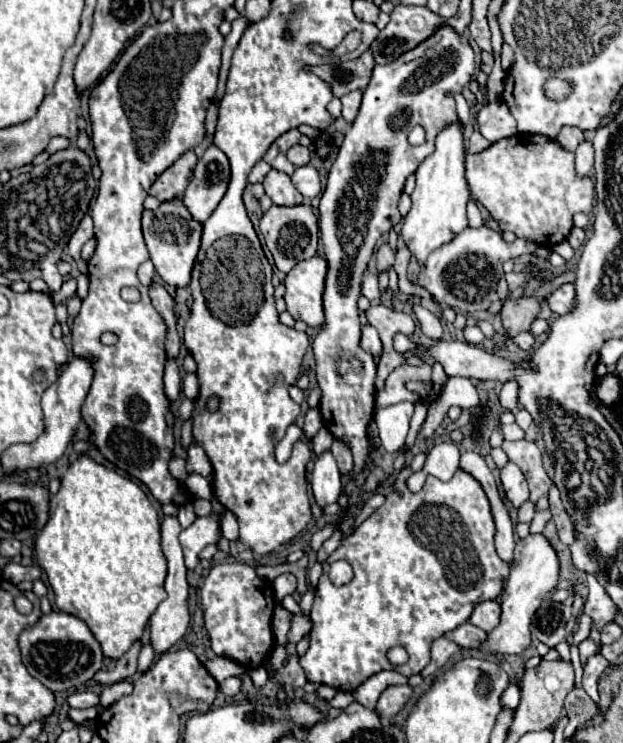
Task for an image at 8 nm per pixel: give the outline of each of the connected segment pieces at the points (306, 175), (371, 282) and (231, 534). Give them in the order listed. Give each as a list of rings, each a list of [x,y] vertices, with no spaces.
[[[311,165],[297,167],[295,173],[291,175],[291,181],[293,181],[293,185],[297,187],[297,191],[299,191],[307,201],[311,201],[313,197],[317,197],[319,191],[321,191],[319,173],[317,173],[315,167],[311,167]]]
[[[369,271],[365,273],[365,281],[363,281],[363,295],[371,301],[375,299],[381,299],[381,289],[379,289],[379,283],[377,283],[377,277],[373,277]]]
[[[225,511],[225,519],[221,523],[221,533],[223,537],[227,537],[229,541],[235,541],[239,537],[239,525],[237,525],[237,519],[233,517],[233,513]]]

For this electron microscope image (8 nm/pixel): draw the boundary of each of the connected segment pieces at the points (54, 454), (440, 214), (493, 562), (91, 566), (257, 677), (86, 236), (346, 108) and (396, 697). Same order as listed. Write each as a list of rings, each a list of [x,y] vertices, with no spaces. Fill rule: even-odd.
[[[75,357],[67,365],[67,369],[59,375],[59,379],[53,385],[49,385],[41,397],[41,407],[45,413],[45,431],[41,433],[41,437],[35,443],[17,443],[3,451],[1,467],[3,467],[5,475],[13,475],[17,471],[27,471],[27,469],[47,467],[47,465],[55,463],[65,453],[69,441],[73,439],[73,435],[81,423],[81,405],[87,397],[91,381],[93,381],[91,363]]]
[[[453,123],[437,135],[435,153],[429,155],[415,171],[417,185],[415,191],[411,193],[413,205],[407,217],[403,219],[401,237],[421,267],[425,267],[425,261],[431,251],[449,243],[455,235],[459,235],[469,225],[465,213],[465,205],[469,201],[469,187],[465,181],[463,161],[465,161],[463,133],[459,129],[459,123]]]
[[[425,453],[413,457],[413,461],[397,475],[395,489],[399,493],[387,495],[387,501],[369,515],[353,535],[345,537],[323,563],[323,575],[311,609],[311,641],[307,653],[301,657],[307,681],[329,685],[339,691],[355,691],[371,675],[385,669],[397,669],[405,677],[421,673],[429,663],[429,647],[433,639],[463,625],[477,603],[495,599],[501,593],[503,583],[509,577],[509,565],[505,565],[495,551],[495,521],[481,483],[467,471],[459,469],[449,481],[439,481],[437,477],[427,475],[423,489],[413,493],[407,489],[407,479],[411,473],[423,469],[425,459]],[[339,559],[345,559],[355,573],[353,581],[343,587],[335,587],[327,577],[329,565]],[[395,645],[401,645],[409,653],[405,665],[395,667],[387,661],[385,655]]]
[[[81,455],[71,463],[61,479],[59,493],[51,497],[51,519],[35,541],[35,555],[37,563],[49,577],[57,607],[87,623],[95,639],[101,643],[105,657],[119,659],[135,639],[141,639],[149,617],[167,597],[163,587],[167,561],[159,539],[157,511],[135,481],[107,469],[87,455]]]
[[[263,667],[249,669],[247,673],[249,673],[249,677],[251,677],[251,681],[253,681],[253,685],[255,685],[257,689],[261,689],[261,687],[267,683],[267,679],[269,679],[269,675],[267,675],[267,671],[265,671]]]
[[[89,215],[83,217],[79,229],[73,233],[73,237],[69,239],[69,245],[67,245],[67,251],[69,255],[77,261],[77,265],[81,267],[81,271],[85,271],[85,261],[81,261],[81,247],[93,237],[93,219]]]
[[[353,91],[353,93],[349,93],[341,99],[341,103],[343,103],[341,115],[347,123],[351,123],[357,117],[357,111],[359,111],[359,105],[361,105],[361,95],[363,95],[363,91]]]
[[[397,685],[397,687],[387,687],[379,701],[377,701],[377,707],[375,711],[385,717],[385,719],[393,719],[401,709],[403,705],[409,701],[411,697],[411,687],[409,685]]]

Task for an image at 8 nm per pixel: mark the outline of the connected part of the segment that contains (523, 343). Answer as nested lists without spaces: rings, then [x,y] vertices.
[[[519,333],[519,335],[515,336],[511,339],[519,349],[523,349],[523,351],[527,351],[527,353],[531,353],[531,349],[533,349],[533,345],[535,345],[535,339],[533,339],[533,335],[531,333]]]

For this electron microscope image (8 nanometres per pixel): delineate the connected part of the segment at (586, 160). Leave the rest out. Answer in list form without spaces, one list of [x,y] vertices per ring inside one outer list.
[[[583,141],[575,149],[575,165],[577,165],[577,173],[581,173],[581,177],[589,175],[589,171],[593,169],[593,143],[591,141]]]

